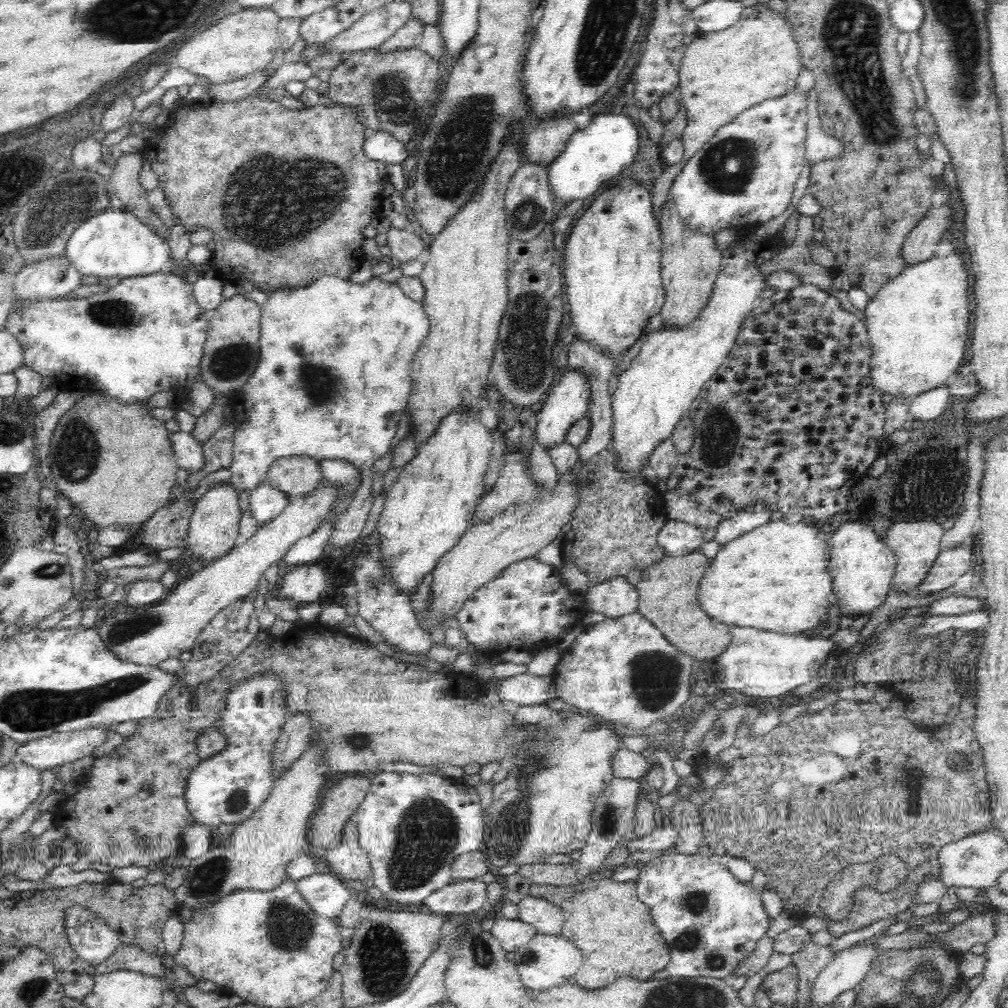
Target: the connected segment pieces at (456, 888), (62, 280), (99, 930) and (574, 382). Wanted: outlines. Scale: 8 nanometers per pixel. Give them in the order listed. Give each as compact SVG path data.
M482 878L457 881L433 892L422 905L430 913L476 916L488 899Z
M65 255L26 264L15 276L16 292L25 298L69 295L82 282L82 273Z
M66 908L67 942L88 964L104 962L121 944L118 935L86 908Z
M569 370L564 373L559 383L549 392L543 407L537 414L536 426L534 428L534 440L544 452L550 448L560 446L562 442L567 442L567 434L571 426L575 425L581 418L589 414L590 387L584 381L580 373L572 373Z

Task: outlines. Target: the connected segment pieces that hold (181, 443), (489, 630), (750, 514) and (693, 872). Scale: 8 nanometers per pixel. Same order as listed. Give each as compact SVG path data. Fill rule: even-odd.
M184 431L171 434L171 439L175 462L179 468L184 468L188 477L201 473L203 471L202 443L191 433Z
M530 556L509 564L496 578L478 586L454 616L465 636L463 646L470 645L482 654L491 650L502 654L507 650L540 651L557 644L566 630L582 625L586 614L585 596L568 589L560 569Z
M751 508L748 510L741 509L732 514L732 516L728 516L726 520L719 522L714 539L721 544L725 544L741 534L750 532L750 530L764 524L768 520L769 512L758 511L756 513Z
M677 852L660 854L642 869L635 883L639 901L650 909L654 924L660 929L672 952L670 962L664 968L672 977L728 977L736 962L740 962L752 950L756 940L764 938L762 934L770 926L762 909L761 895L756 893L752 885L738 882L725 866L703 855Z

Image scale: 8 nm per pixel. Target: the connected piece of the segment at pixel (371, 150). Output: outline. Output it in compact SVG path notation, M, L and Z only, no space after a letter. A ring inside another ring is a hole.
M377 132L367 137L365 146L367 155L387 165L402 164L408 158L408 150L397 137L387 132Z

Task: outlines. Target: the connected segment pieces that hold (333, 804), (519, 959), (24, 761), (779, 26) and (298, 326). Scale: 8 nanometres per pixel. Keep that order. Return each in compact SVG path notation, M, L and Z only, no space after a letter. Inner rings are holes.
M356 776L344 777L328 789L309 819L309 838L313 846L337 846L344 824L360 806L370 786L368 777Z
M538 933L526 945L515 950L515 960L515 970L521 983L533 991L544 990L567 980L572 981L583 962L580 949L561 934L541 935Z
M102 731L56 733L51 737L32 740L16 747L13 762L47 771L90 756L91 751L102 742Z
M762 2L744 8L736 24L720 32L703 33L686 49L679 84L688 117L687 127L680 138L684 143L684 154L680 162L665 167L662 176L654 183L651 200L656 220L660 222L662 219L662 204L686 161L721 126L732 122L740 113L768 98L778 98L797 86L802 67L795 26L786 14L772 10Z
M323 275L309 284L308 288L298 288L298 290L284 288L284 290L271 292L267 295L267 301L262 306L258 364L254 374L247 380L240 392L236 394L238 398L230 400L232 406L240 407L232 409L236 412L236 430L233 434L233 456L229 466L232 476L230 476L229 486L234 489L234 493L250 493L251 490L267 481L268 469L277 458L306 455L320 461L334 458L351 459L356 466L363 466L364 468L364 486L359 488L355 501L352 503L351 508L348 509L348 512L339 518L339 525L336 525L336 532L331 536L330 543L338 546L346 546L346 544L353 546L356 539L361 535L373 502L373 497L371 496L372 478L374 476L372 471L373 463L389 451L390 441L394 438L396 428L398 428L398 424L402 420L402 412L407 409L407 402L411 395L411 366L415 360L416 353L426 346L426 342L428 342L431 322L423 301L416 302L408 298L408 295L403 293L398 284L382 281L380 277L371 277L366 282L354 283L348 278L342 279L333 275ZM324 406L328 406L328 410L326 410L328 414L326 416L324 416L324 410L320 410Z

